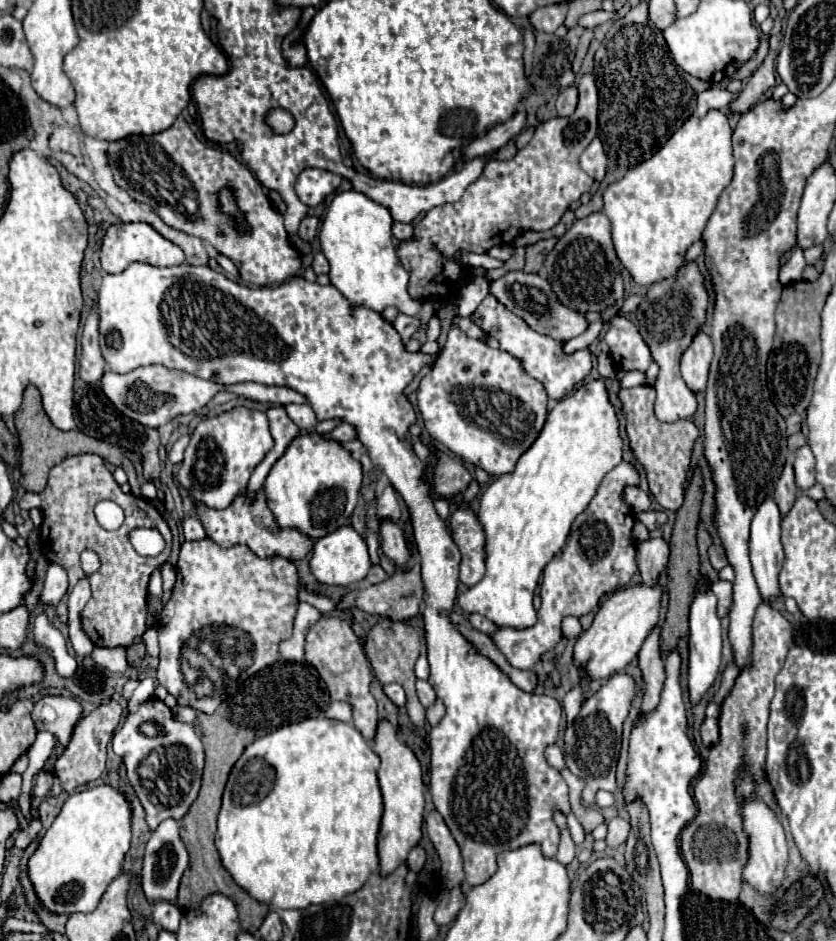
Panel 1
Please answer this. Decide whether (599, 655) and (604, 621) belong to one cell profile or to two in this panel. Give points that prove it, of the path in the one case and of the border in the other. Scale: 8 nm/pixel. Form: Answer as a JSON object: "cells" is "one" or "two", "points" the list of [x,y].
{"cells":"one","points":[[598,652],[598,629]]}

